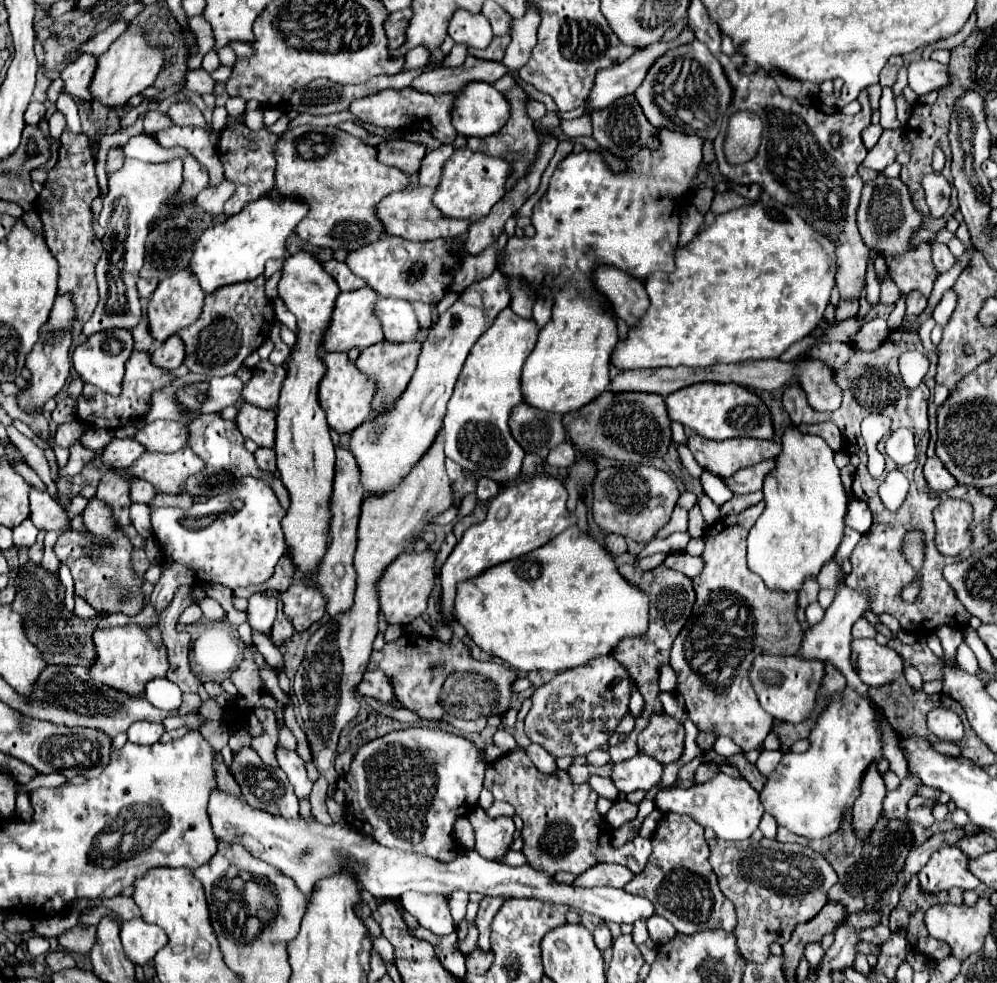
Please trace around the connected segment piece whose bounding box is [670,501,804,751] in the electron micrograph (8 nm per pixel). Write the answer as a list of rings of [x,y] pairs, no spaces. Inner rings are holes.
[[[760,501],[758,505],[738,513],[734,517],[734,521],[736,521],[734,527],[732,527],[732,515],[728,515],[724,519],[718,519],[706,531],[706,535],[704,535],[706,547],[702,553],[704,571],[692,579],[694,591],[696,591],[692,619],[686,621],[686,625],[682,627],[682,631],[678,633],[678,637],[674,639],[674,645],[670,649],[670,665],[678,675],[676,691],[678,691],[678,695],[684,697],[688,717],[696,723],[696,727],[700,731],[714,731],[718,735],[726,735],[738,747],[742,747],[742,751],[750,751],[750,749],[762,751],[764,749],[762,743],[764,743],[766,735],[772,731],[772,717],[766,711],[762,711],[762,707],[758,705],[756,693],[748,679],[754,657],[758,653],[778,653],[778,655],[790,653],[790,655],[794,655],[794,653],[798,653],[802,637],[804,637],[802,623],[798,621],[798,615],[796,615],[798,593],[770,591],[764,585],[764,581],[756,573],[752,573],[746,565],[746,537],[762,511],[764,511],[764,503]],[[742,603],[746,603],[750,607],[754,621],[736,621],[738,605],[742,605]]]

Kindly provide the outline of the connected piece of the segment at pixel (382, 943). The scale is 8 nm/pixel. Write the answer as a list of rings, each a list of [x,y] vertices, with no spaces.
[[[370,935],[370,939],[372,939],[372,949],[374,949],[384,961],[392,961],[392,959],[394,959],[394,955],[392,955],[392,945],[390,945],[384,937],[374,937],[374,935]]]

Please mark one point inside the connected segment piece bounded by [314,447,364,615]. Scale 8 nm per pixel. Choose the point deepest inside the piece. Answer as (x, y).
(337, 578)

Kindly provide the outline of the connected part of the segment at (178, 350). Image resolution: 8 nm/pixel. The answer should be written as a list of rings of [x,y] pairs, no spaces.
[[[172,335],[150,357],[152,357],[152,363],[156,367],[168,369],[168,371],[178,369],[182,365],[182,357],[184,357],[184,353],[182,353],[182,341],[178,341],[178,337]]]

